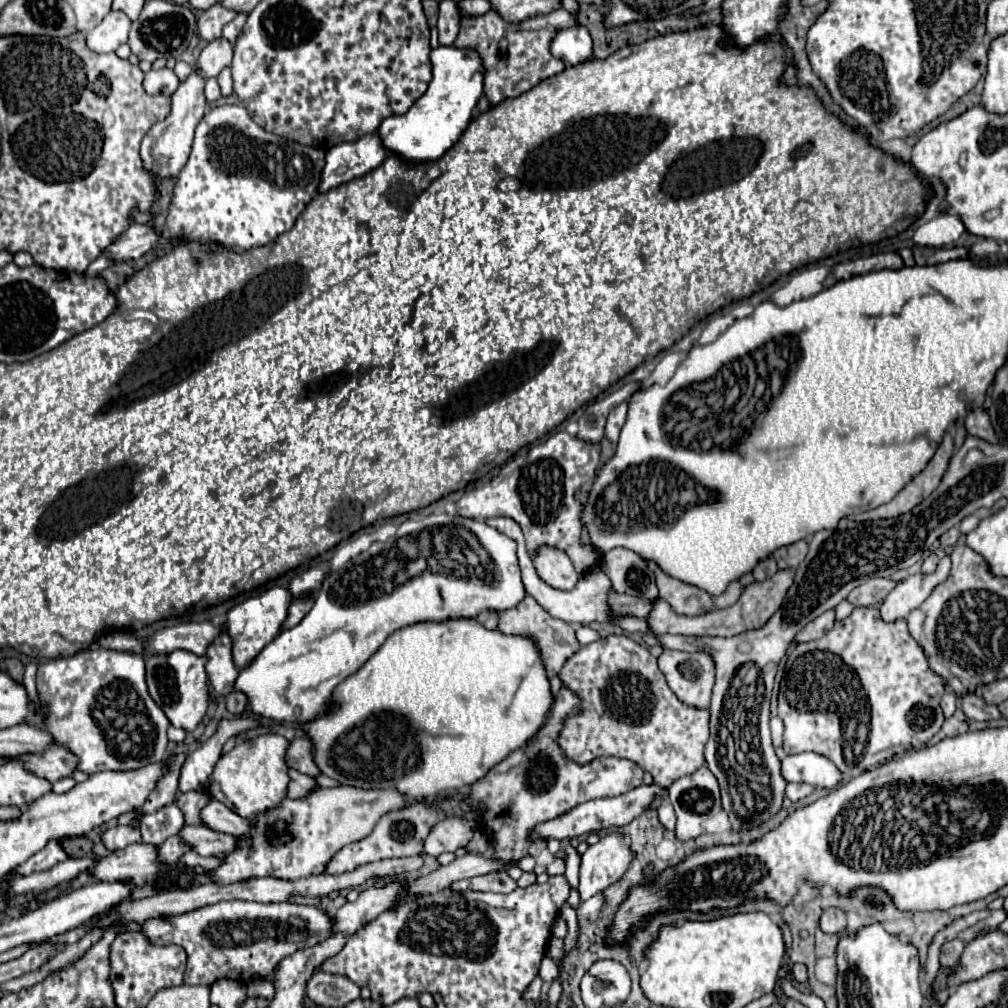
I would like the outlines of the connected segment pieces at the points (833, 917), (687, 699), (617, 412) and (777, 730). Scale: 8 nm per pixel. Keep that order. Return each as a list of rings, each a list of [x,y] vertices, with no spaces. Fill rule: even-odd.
[[[829,908],[823,912],[821,916],[821,930],[825,934],[841,934],[847,926],[847,920],[845,920],[845,912],[843,910],[837,910],[837,908]]]
[[[663,650],[659,656],[659,668],[667,678],[673,694],[687,706],[709,708],[711,690],[715,684],[715,668],[711,656],[703,652],[677,652]]]
[[[621,402],[619,406],[615,406],[607,418],[607,426],[605,426],[605,436],[609,438],[609,442],[615,446],[615,442],[619,440],[619,432],[623,428],[623,422],[627,418],[627,402]]]
[[[779,716],[771,718],[771,738],[775,746],[781,746],[781,736],[783,736],[783,722]]]

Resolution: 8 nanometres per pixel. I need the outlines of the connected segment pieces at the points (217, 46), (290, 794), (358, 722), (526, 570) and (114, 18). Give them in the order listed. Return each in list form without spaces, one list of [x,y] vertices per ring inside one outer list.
[[[221,36],[203,48],[197,66],[199,70],[203,70],[205,78],[211,78],[217,76],[225,66],[231,66],[231,56],[233,56],[233,44]]]
[[[289,770],[289,786],[287,786],[287,798],[303,798],[309,794],[309,790],[315,786],[315,780],[311,776],[305,776],[297,770]]]
[[[451,620],[451,622],[419,622],[415,626],[401,628],[393,632],[385,644],[345,682],[341,682],[333,694],[331,694],[331,708],[323,712],[319,718],[305,722],[303,732],[311,740],[313,746],[313,760],[317,768],[337,780],[343,786],[353,788],[367,788],[367,790],[387,790],[395,788],[399,794],[407,798],[435,798],[441,792],[455,792],[463,786],[471,786],[477,780],[481,780],[493,766],[503,762],[511,752],[519,750],[527,744],[527,740],[533,738],[533,734],[543,724],[543,718],[551,706],[551,692],[549,692],[549,680],[545,676],[537,646],[531,638],[523,636],[505,636],[499,630],[491,632],[477,624],[475,620]]]
[[[489,518],[487,520],[489,526],[495,526],[499,532],[503,532],[505,536],[509,536],[511,540],[517,542],[517,558],[519,558],[519,566],[521,566],[521,572],[523,572],[523,586],[525,586],[525,592],[529,596],[533,596],[537,600],[537,604],[549,612],[553,618],[559,618],[559,620],[565,620],[569,624],[589,624],[589,622],[615,622],[619,624],[623,630],[627,632],[645,632],[647,630],[647,622],[645,620],[639,620],[639,618],[611,618],[609,616],[609,610],[607,610],[607,592],[611,592],[611,582],[609,578],[599,572],[599,574],[585,574],[579,578],[577,586],[569,592],[563,592],[563,590],[555,590],[551,586],[547,586],[535,572],[533,568],[533,560],[525,548],[525,540],[523,540],[523,532],[519,528],[519,524],[511,518]]]
[[[109,12],[93,30],[87,32],[87,46],[97,54],[115,52],[127,42],[131,20],[123,12]]]

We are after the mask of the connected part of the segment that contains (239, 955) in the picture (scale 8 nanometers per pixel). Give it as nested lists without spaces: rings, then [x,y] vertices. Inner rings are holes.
[[[223,900],[181,916],[147,920],[143,924],[143,934],[151,944],[165,946],[173,942],[185,948],[185,984],[211,986],[223,978],[235,980],[235,972],[239,980],[249,984],[251,978],[265,978],[273,982],[279,962],[297,950],[325,942],[331,936],[331,924],[335,924],[335,916],[313,904],[261,904],[247,900]]]

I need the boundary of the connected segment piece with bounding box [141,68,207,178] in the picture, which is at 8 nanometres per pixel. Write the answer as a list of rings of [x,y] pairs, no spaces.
[[[193,68],[191,76],[187,80],[183,80],[181,86],[173,94],[171,114],[163,122],[157,122],[141,142],[141,158],[143,158],[143,164],[147,170],[155,172],[161,178],[177,176],[181,172],[181,168],[185,166],[189,152],[191,152],[195,128],[201,122],[201,118],[205,116],[205,108],[207,108],[205,78],[197,72],[197,68]]]

